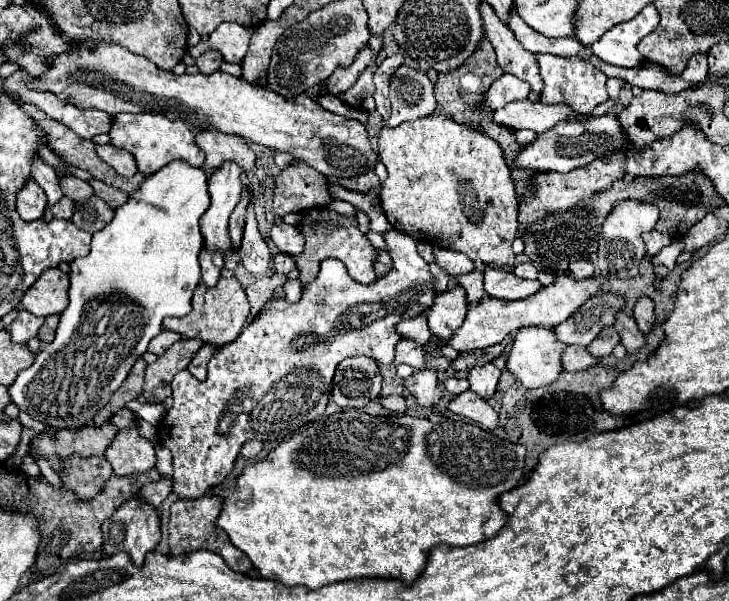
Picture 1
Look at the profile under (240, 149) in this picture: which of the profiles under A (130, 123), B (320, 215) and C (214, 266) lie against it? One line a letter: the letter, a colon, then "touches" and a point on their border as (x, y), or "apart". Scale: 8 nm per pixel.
A: touches (199, 148)
B: apart
C: apart

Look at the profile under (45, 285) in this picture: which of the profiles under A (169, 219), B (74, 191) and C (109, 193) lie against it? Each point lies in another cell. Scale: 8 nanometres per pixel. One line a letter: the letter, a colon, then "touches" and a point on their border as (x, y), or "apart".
A: touches (67, 293)
B: apart
C: apart

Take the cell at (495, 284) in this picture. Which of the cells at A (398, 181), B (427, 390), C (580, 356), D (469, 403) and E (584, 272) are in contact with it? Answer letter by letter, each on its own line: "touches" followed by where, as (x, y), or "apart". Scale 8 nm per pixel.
A: touches (492, 266)
B: apart
C: apart
D: apart
E: apart

